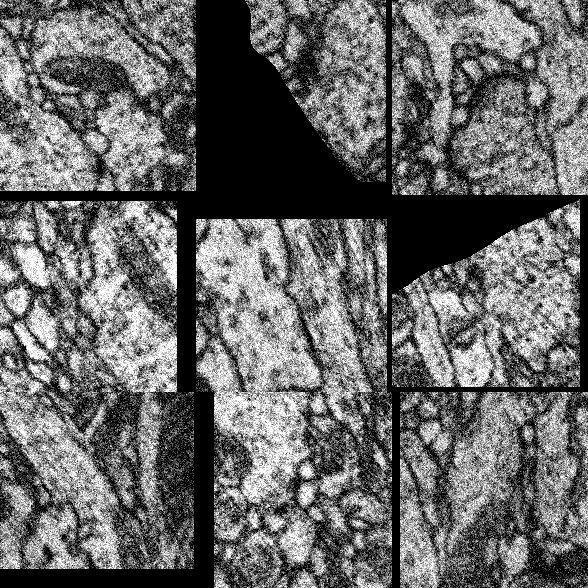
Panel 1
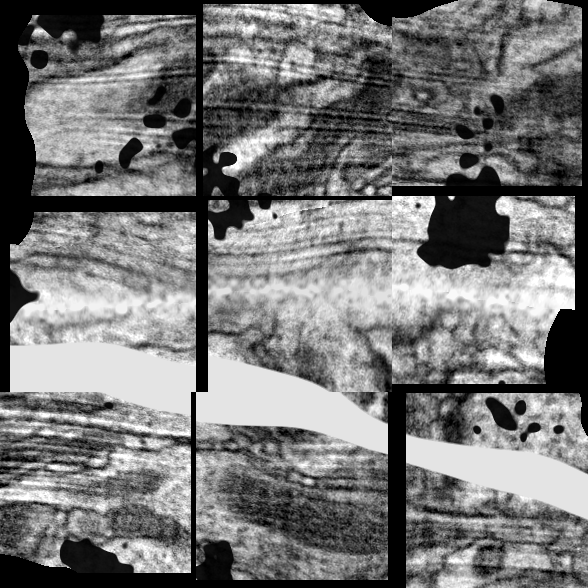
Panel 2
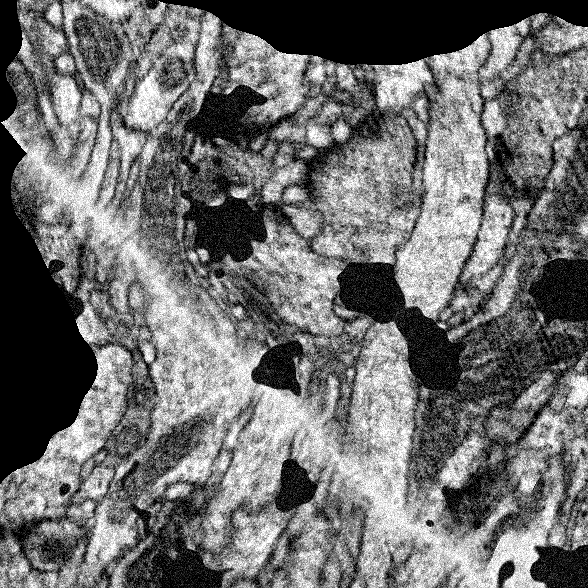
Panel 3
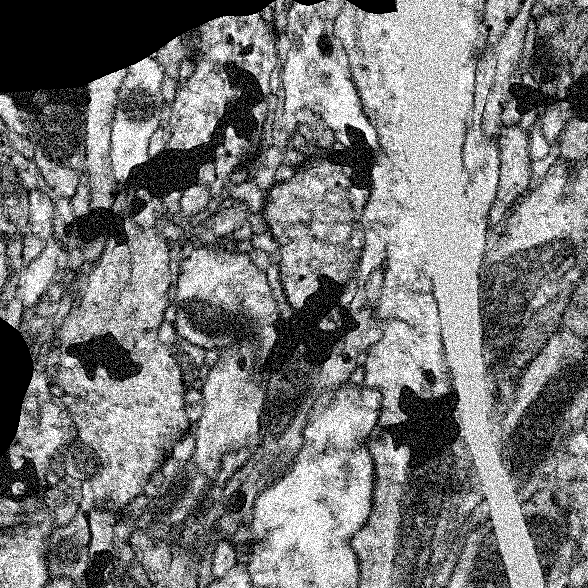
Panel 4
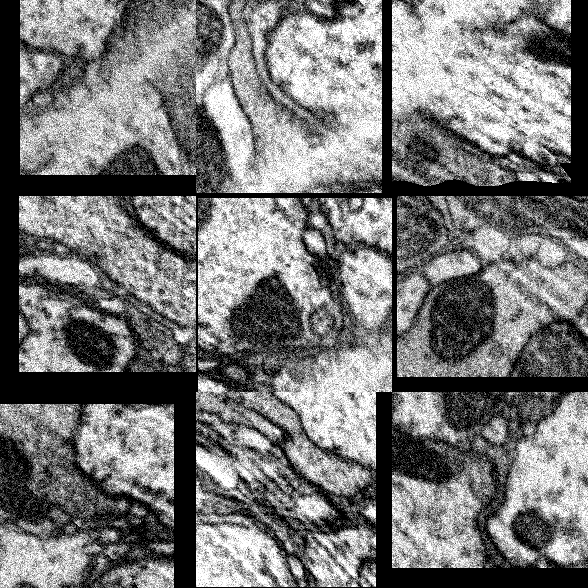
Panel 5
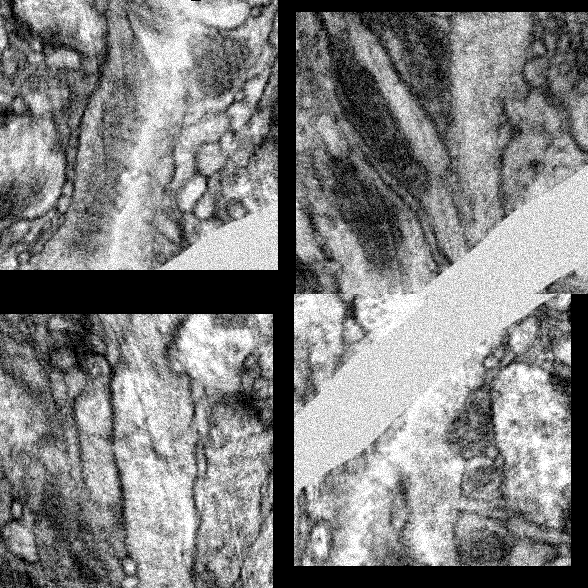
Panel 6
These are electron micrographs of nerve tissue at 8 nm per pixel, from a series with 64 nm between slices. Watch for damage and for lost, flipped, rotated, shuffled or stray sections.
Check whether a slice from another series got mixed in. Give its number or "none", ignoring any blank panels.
5

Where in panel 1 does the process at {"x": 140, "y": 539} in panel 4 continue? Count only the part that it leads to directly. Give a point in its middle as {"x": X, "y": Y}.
{"x": 360, "y": 502}

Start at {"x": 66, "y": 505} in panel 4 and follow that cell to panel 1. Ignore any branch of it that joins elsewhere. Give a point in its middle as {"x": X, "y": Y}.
{"x": 229, "y": 511}

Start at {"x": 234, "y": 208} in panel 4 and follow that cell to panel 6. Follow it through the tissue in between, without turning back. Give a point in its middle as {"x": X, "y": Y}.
{"x": 49, "y": 97}

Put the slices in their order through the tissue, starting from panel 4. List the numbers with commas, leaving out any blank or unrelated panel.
4, 1, 6, 2, 3

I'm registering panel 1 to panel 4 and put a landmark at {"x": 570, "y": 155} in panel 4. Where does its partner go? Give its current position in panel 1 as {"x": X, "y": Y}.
{"x": 459, "y": 418}

